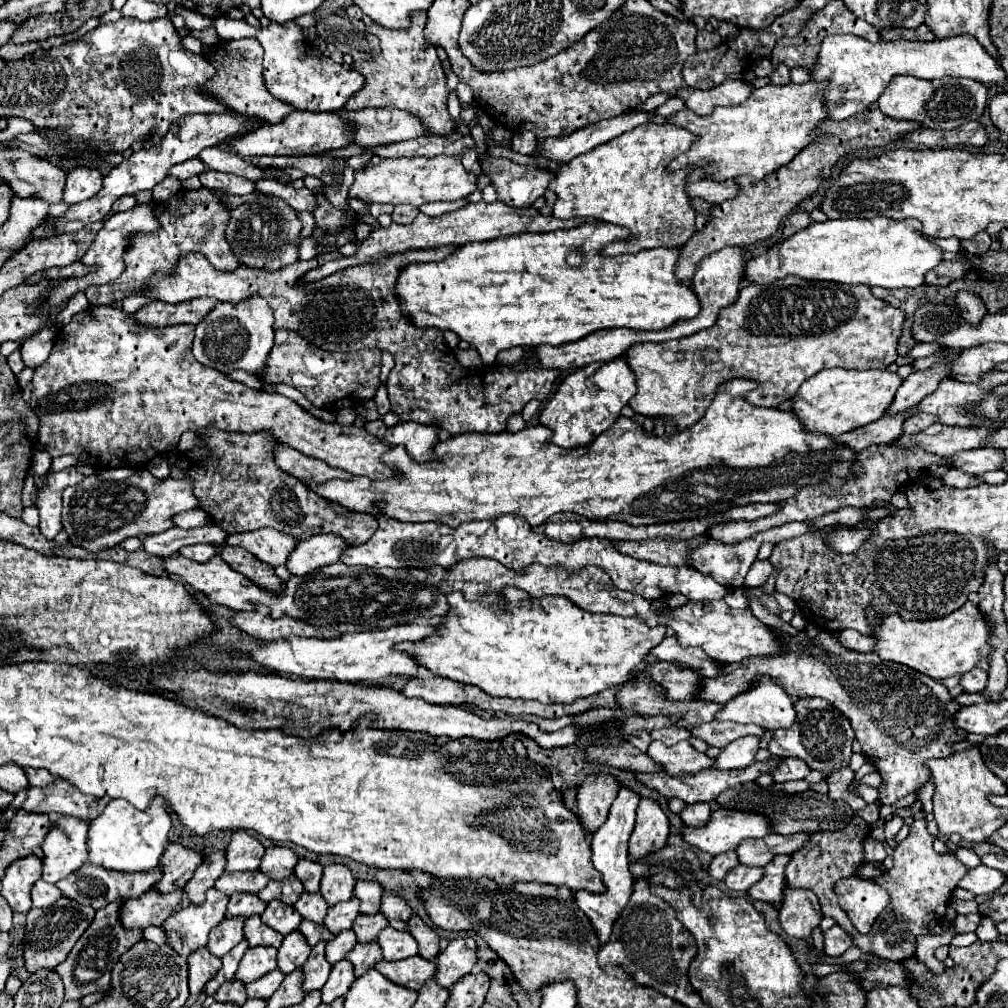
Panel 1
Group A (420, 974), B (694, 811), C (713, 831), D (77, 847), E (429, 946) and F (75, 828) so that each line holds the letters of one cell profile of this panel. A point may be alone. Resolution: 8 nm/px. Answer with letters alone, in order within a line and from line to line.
A
B
C
D F
E

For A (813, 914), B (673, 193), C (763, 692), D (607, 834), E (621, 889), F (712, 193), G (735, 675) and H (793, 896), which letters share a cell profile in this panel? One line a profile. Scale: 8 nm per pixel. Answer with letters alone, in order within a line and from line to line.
A H
B
C
D E
F
G

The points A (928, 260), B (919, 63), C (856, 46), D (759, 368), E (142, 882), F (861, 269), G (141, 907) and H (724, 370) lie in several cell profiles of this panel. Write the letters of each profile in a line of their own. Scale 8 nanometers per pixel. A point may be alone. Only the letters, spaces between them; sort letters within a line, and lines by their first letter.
A F
B C
D H
E
G

